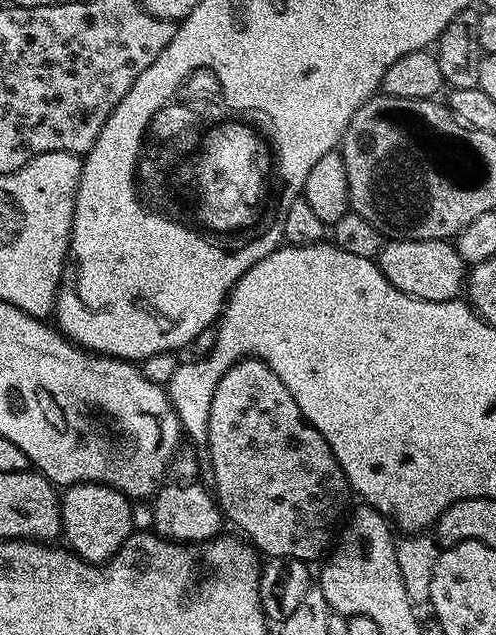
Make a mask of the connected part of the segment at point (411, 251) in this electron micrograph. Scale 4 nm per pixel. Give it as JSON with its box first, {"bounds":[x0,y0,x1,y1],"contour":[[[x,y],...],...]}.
{"bounds":[375,238,467,302],"contour":[[[395,238],[382,245],[375,259],[383,276],[391,280],[399,292],[407,292],[428,302],[452,302],[462,293],[467,282],[467,263],[461,259],[456,245],[444,238],[435,240],[411,240]]]}

